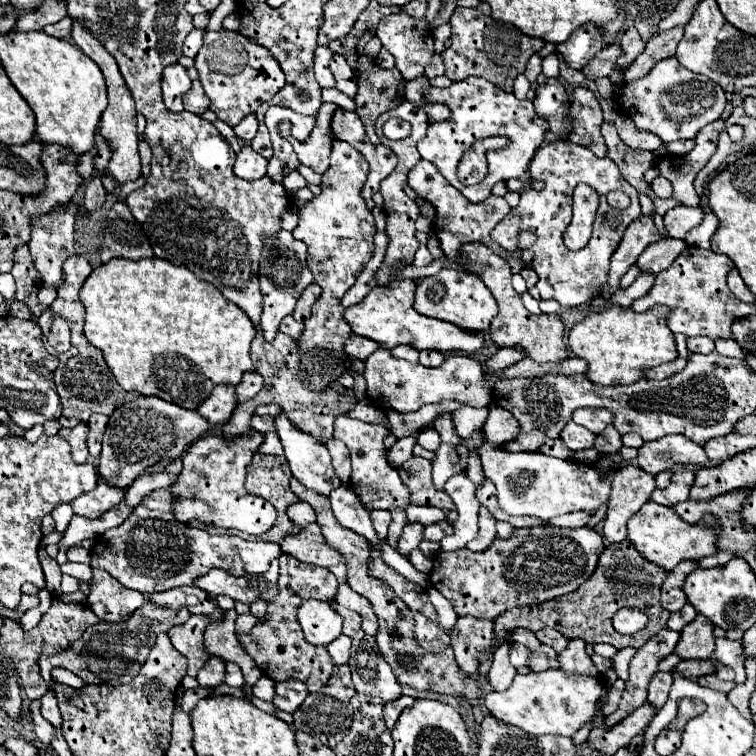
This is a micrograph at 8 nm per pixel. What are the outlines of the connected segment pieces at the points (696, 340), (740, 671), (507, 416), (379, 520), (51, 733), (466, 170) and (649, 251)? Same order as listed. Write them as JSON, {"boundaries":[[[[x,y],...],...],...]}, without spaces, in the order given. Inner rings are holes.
{"boundaries":[[[[691,337],[687,341],[687,347],[691,353],[711,353],[715,349],[713,339],[709,339],[709,337]]],[[[717,639],[715,641],[715,653],[711,657],[715,663],[723,663],[735,671],[735,681],[743,683],[745,681],[745,667],[743,667],[743,653],[741,653],[741,643],[739,641],[729,641],[729,639]]],[[[491,405],[483,431],[487,435],[487,443],[507,443],[519,435],[519,423],[507,409]]],[[[377,509],[377,511],[371,513],[371,521],[373,521],[373,527],[375,527],[377,535],[381,539],[385,539],[387,537],[387,527],[391,523],[391,513],[389,511],[383,511],[383,509]]],[[[31,701],[31,713],[33,713],[33,723],[35,723],[35,733],[37,733],[39,741],[45,743],[45,747],[49,749],[53,737],[57,735],[57,729],[49,721],[45,721],[41,717],[41,713],[39,713],[39,701]]],[[[489,137],[483,141],[477,141],[473,145],[473,149],[469,149],[469,153],[465,153],[465,157],[461,159],[459,165],[459,177],[465,185],[475,185],[482,181],[487,175],[486,153],[489,149],[503,149],[509,145],[507,137]]],[[[661,239],[653,245],[649,245],[641,257],[637,259],[637,265],[641,267],[641,271],[651,271],[651,273],[659,273],[667,267],[671,267],[671,263],[687,249],[687,243],[683,239]]]]}

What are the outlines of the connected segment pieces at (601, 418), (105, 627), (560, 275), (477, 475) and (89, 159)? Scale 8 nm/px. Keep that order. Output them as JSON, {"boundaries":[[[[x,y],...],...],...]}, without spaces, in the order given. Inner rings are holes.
{"boundaries":[[[[583,407],[583,409],[577,409],[573,413],[573,421],[577,425],[583,425],[587,427],[589,431],[593,431],[595,435],[599,435],[611,421],[611,413],[607,409],[593,409],[593,407]]],[[[145,601],[143,607],[137,609],[137,613],[133,613],[127,621],[123,623],[107,623],[107,621],[99,621],[97,625],[91,625],[89,629],[85,629],[85,633],[81,635],[81,639],[69,643],[69,647],[59,649],[53,655],[41,655],[39,657],[39,669],[41,669],[41,677],[45,679],[47,685],[51,685],[51,669],[53,667],[65,667],[71,673],[79,675],[85,685],[127,685],[131,683],[137,675],[141,665],[147,661],[147,655],[155,643],[155,637],[161,631],[169,631],[173,625],[181,625],[189,619],[187,609],[167,609],[167,607],[159,607],[151,601]]],[[[559,141],[539,147],[529,165],[529,175],[531,179],[543,181],[545,187],[541,191],[535,191],[533,187],[523,187],[519,191],[521,203],[515,209],[511,209],[511,213],[501,223],[497,223],[495,229],[491,229],[491,239],[499,243],[505,251],[513,253],[525,267],[537,273],[537,289],[541,293],[541,299],[555,299],[563,309],[579,307],[607,287],[611,255],[619,247],[627,225],[633,223],[641,211],[637,189],[633,189],[625,181],[625,177],[609,157],[597,157],[587,147],[575,145],[571,141]],[[577,183],[587,183],[599,193],[599,209],[593,223],[593,235],[589,245],[585,245],[579,251],[569,251],[563,245],[561,237],[571,221],[571,199]],[[613,189],[623,189],[631,197],[629,209],[619,211],[607,203],[607,193]],[[519,229],[527,229],[537,235],[537,243],[531,249],[519,249]]],[[[471,452],[468,459],[468,468],[466,469],[467,477],[469,477],[475,485],[479,485],[479,483],[485,479],[482,464],[479,460],[480,456]]],[[[93,151],[85,153],[83,157],[79,157],[79,161],[77,161],[77,173],[83,179],[83,183],[91,179],[91,175],[93,175]]]]}

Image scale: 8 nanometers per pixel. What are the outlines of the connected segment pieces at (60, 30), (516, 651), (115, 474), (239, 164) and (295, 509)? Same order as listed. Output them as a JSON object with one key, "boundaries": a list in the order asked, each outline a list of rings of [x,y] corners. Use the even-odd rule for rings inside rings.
{"boundaries":[[[[65,17],[61,19],[59,23],[53,23],[53,25],[45,25],[45,33],[51,35],[51,37],[57,37],[57,39],[67,39],[71,35],[71,29],[73,29],[73,19],[71,17]]],[[[513,643],[511,645],[511,665],[515,667],[515,669],[519,669],[519,667],[525,667],[527,663],[529,663],[529,659],[531,659],[531,649],[527,649],[525,645],[517,645],[517,643]]],[[[137,397],[117,407],[107,423],[103,451],[99,459],[99,475],[111,485],[129,487],[139,475],[159,461],[171,461],[183,455],[185,447],[205,435],[205,419],[197,411],[183,409],[159,397]]],[[[243,145],[243,149],[237,155],[233,171],[241,179],[249,179],[249,181],[261,179],[267,173],[267,159],[261,157],[257,151],[253,151],[251,145]]],[[[305,501],[301,503],[295,503],[289,507],[289,513],[291,513],[291,519],[299,523],[299,527],[303,529],[307,523],[313,523],[317,517],[315,517],[315,509],[311,509]]]]}

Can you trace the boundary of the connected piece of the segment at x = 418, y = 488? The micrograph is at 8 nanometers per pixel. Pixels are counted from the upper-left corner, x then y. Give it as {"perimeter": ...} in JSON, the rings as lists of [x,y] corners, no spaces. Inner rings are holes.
{"perimeter":[[[411,457],[409,461],[405,461],[405,465],[399,467],[399,475],[405,487],[411,491],[411,497],[409,497],[411,505],[437,507],[445,513],[449,521],[455,521],[453,517],[457,517],[457,509],[453,507],[453,501],[447,497],[445,491],[437,491],[433,487],[431,461],[423,457]]]}

